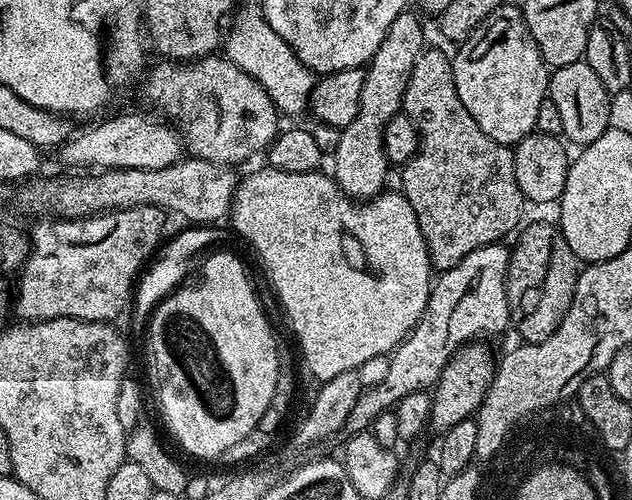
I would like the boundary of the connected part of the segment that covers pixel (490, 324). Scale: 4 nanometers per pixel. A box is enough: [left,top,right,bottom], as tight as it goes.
[344,243,510,435]

